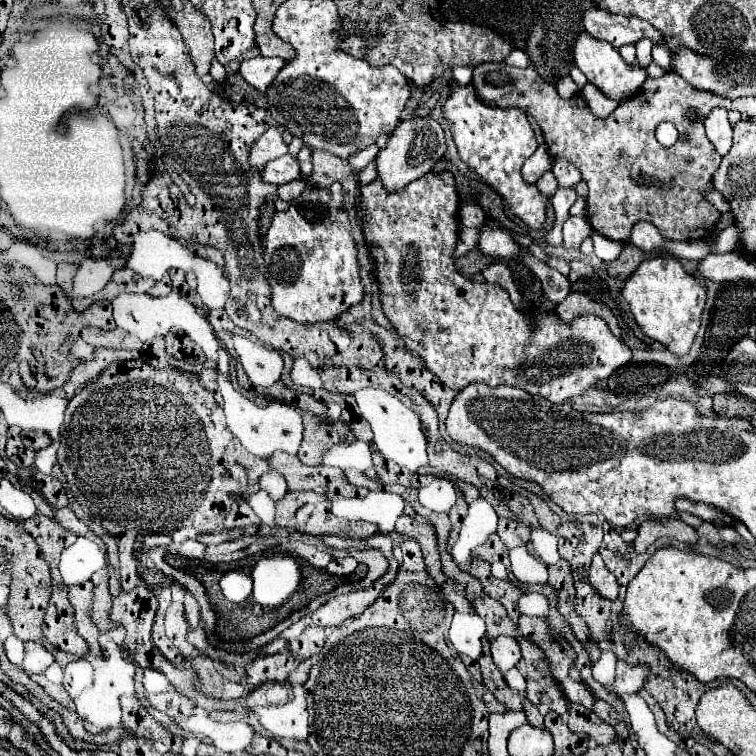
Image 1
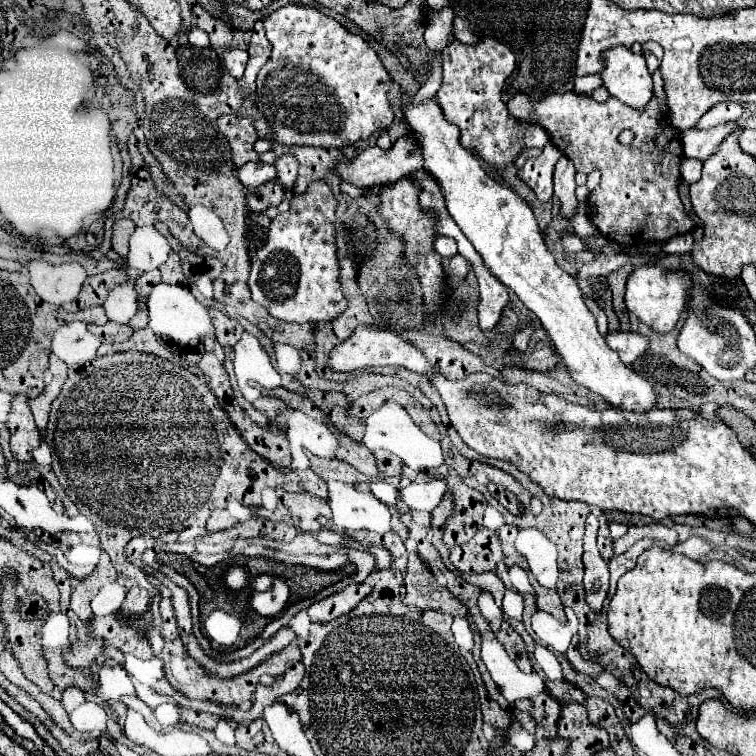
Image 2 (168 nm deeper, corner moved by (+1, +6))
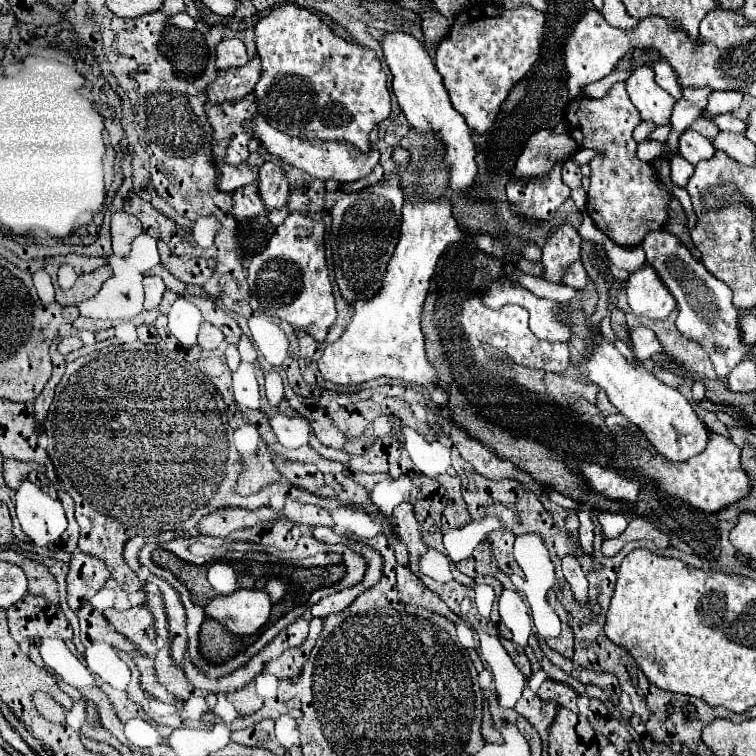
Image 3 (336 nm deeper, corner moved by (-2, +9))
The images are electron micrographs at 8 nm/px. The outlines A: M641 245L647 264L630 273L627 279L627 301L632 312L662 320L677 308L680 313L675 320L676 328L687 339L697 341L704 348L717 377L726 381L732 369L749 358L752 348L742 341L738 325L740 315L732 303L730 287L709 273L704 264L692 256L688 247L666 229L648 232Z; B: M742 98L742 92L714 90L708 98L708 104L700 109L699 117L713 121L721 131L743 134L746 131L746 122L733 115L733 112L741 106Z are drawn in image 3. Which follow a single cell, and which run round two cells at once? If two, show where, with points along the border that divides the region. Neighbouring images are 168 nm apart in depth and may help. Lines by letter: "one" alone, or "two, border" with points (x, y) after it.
A: two, border (646, 264), (653, 268), (661, 283), (675, 300), (677, 307)
B: two, border (705, 108), (708, 113), (732, 113)

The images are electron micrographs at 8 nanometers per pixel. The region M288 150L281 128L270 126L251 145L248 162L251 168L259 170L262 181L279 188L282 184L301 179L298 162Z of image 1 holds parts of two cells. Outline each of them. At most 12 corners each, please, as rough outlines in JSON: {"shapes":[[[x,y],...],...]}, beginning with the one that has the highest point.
{"shapes":[[[270,126],[251,145],[248,162],[260,171],[289,154],[281,128]],[[294,156],[271,160],[259,171],[262,181],[279,188],[301,179]]]}

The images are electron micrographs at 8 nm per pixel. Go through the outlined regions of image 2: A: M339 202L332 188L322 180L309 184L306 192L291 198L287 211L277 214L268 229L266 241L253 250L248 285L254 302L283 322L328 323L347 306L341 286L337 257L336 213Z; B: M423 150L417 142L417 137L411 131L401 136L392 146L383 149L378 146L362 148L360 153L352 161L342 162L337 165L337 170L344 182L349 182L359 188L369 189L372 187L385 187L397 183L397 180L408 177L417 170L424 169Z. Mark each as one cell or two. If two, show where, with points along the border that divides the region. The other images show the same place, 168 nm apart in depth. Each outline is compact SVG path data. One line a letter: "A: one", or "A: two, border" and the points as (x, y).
A: one
B: one

